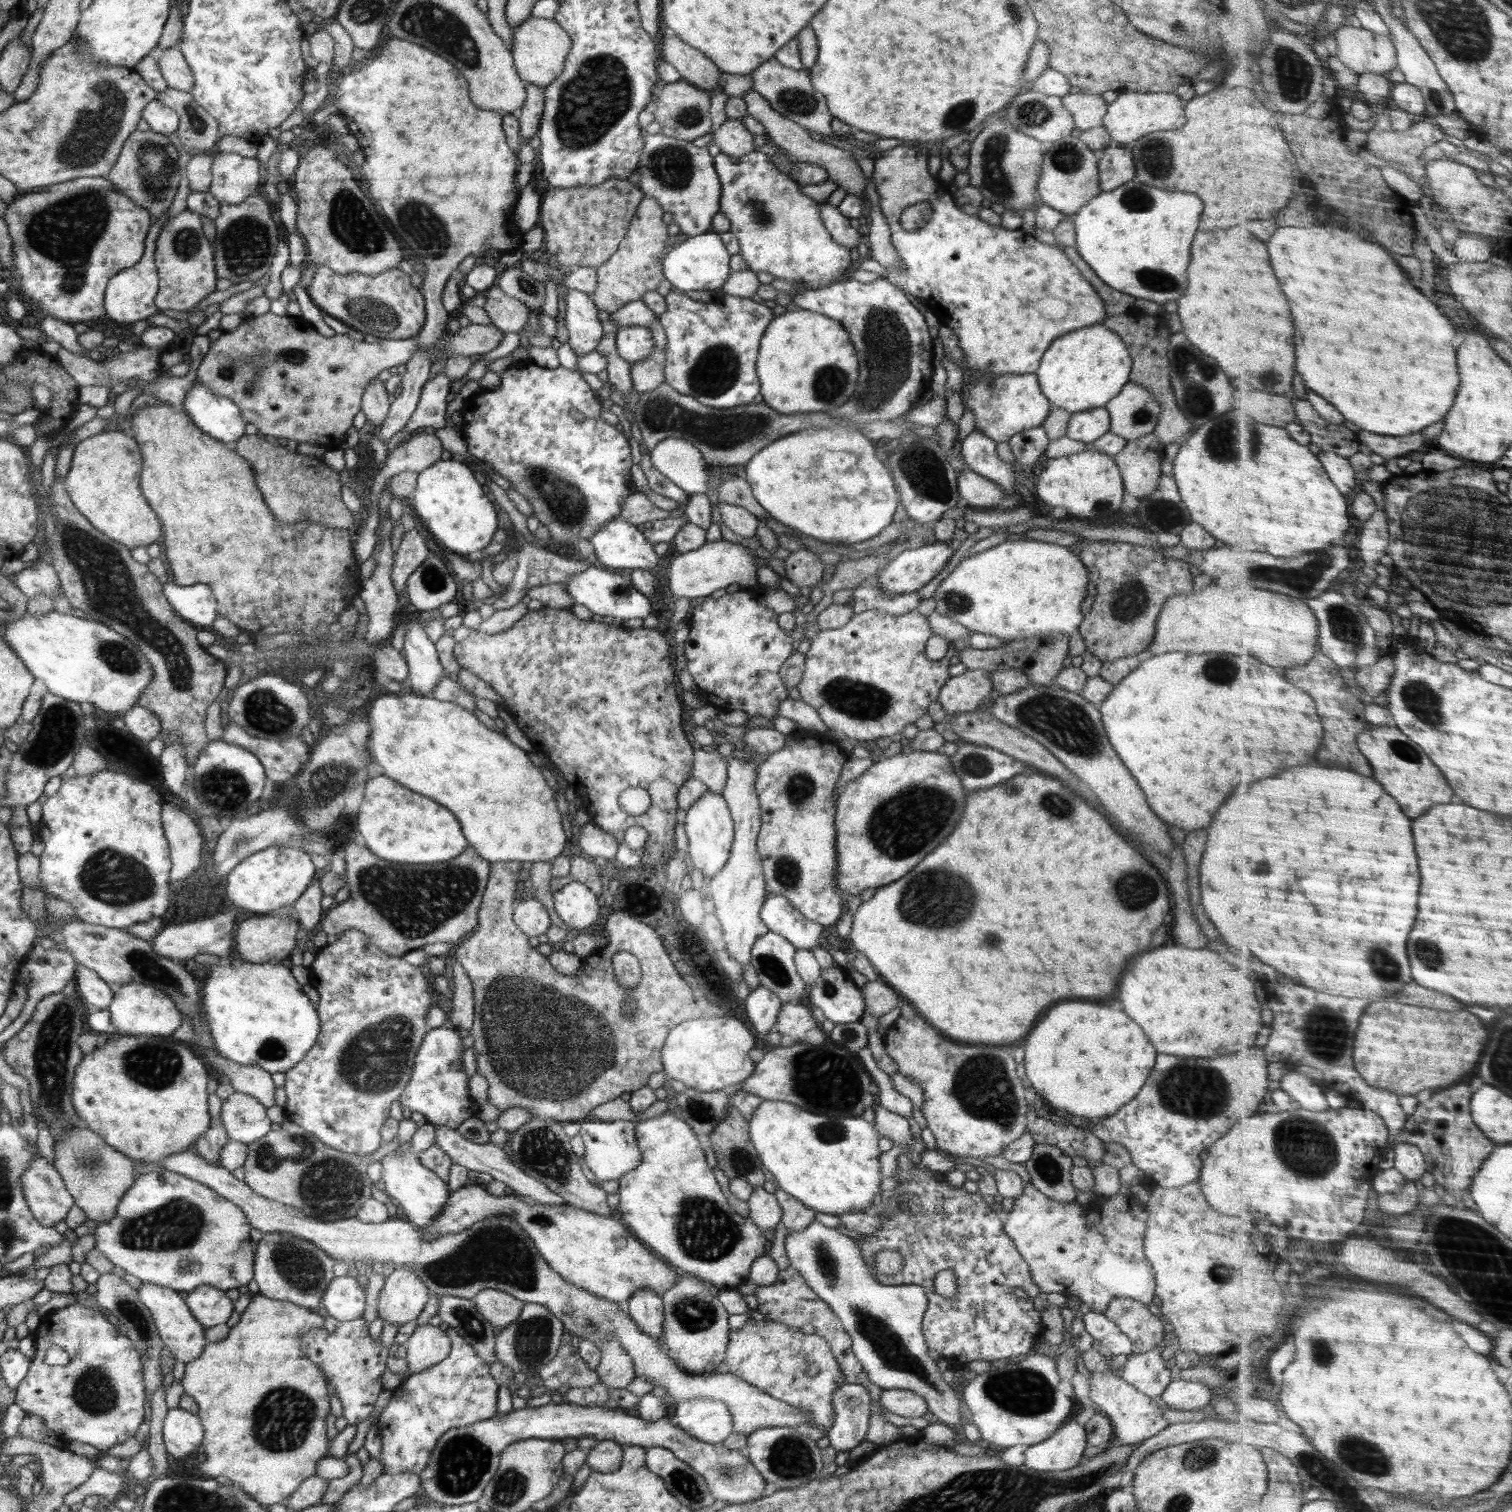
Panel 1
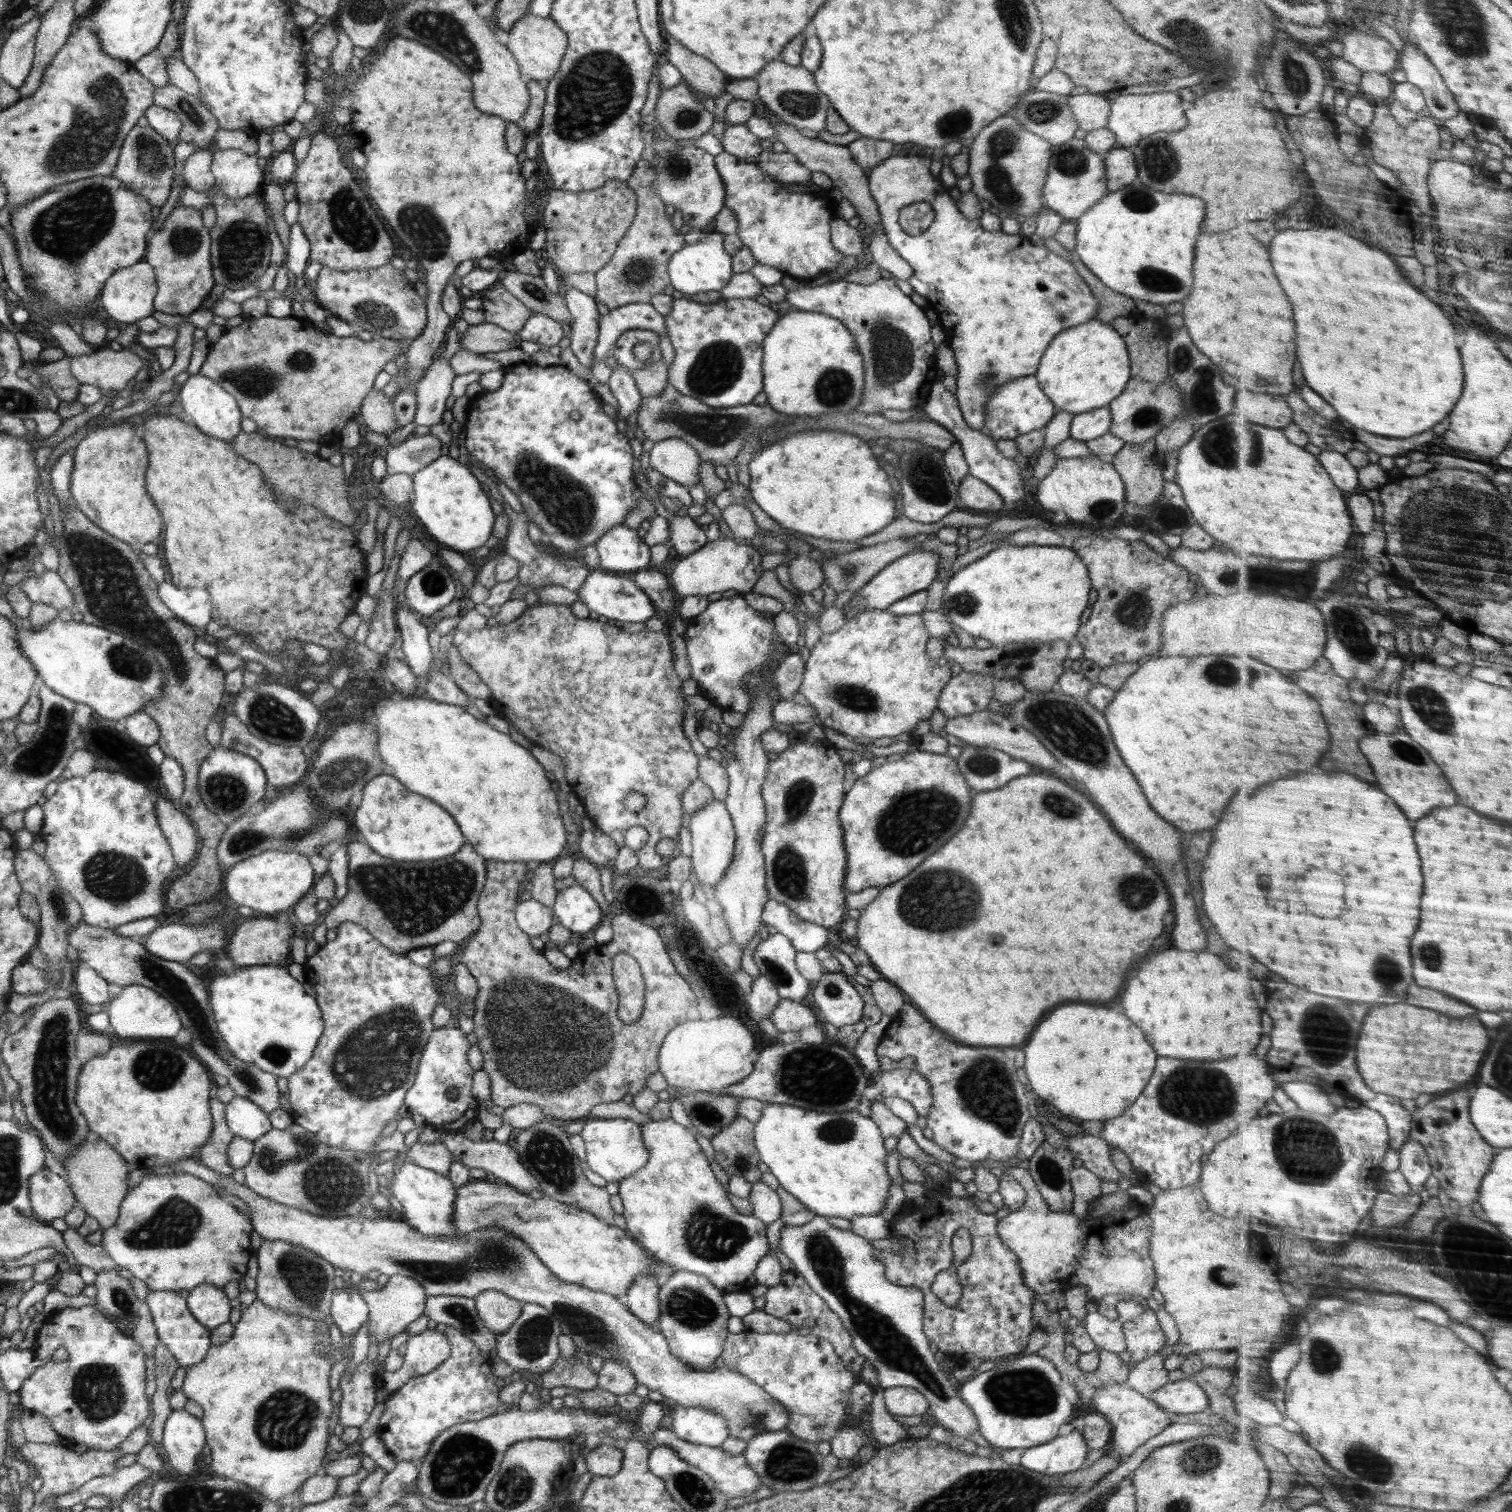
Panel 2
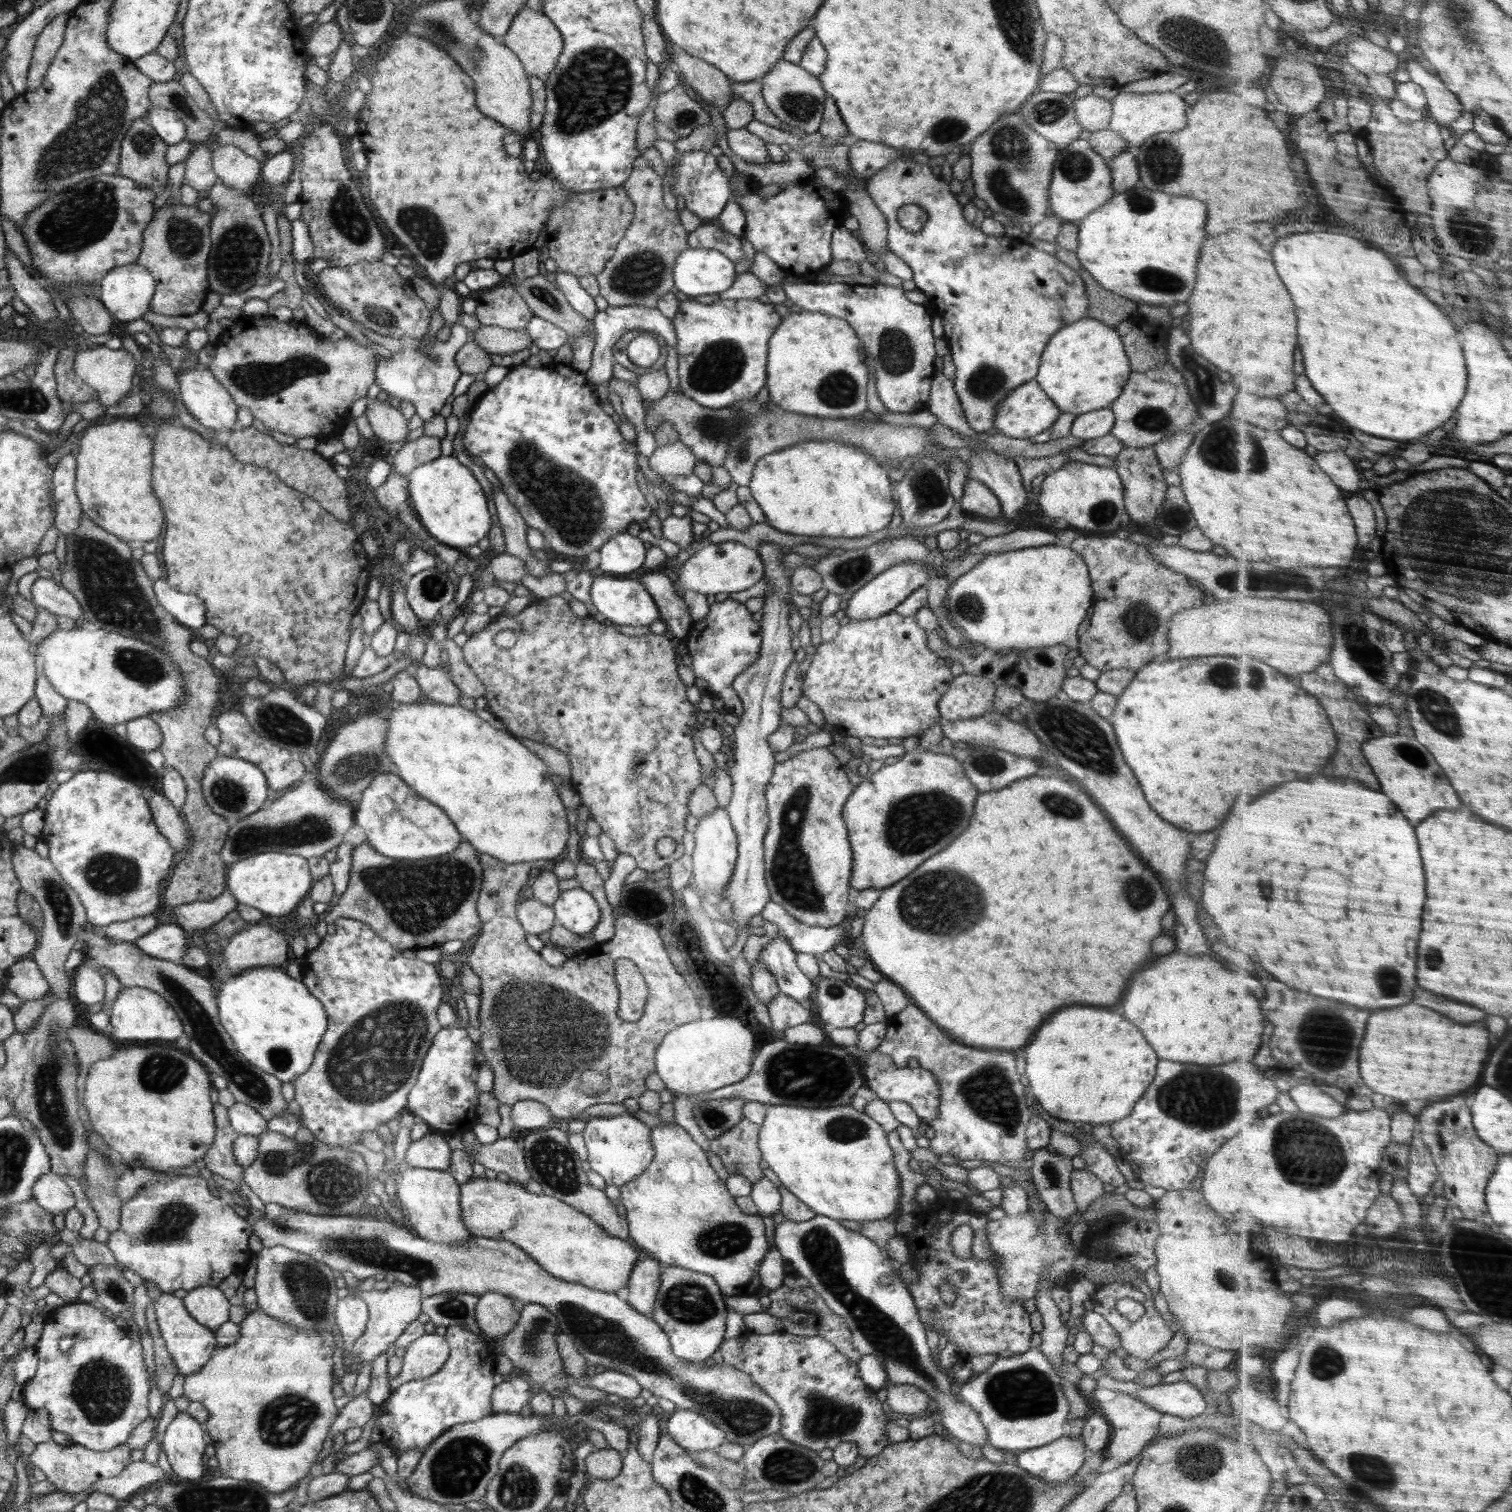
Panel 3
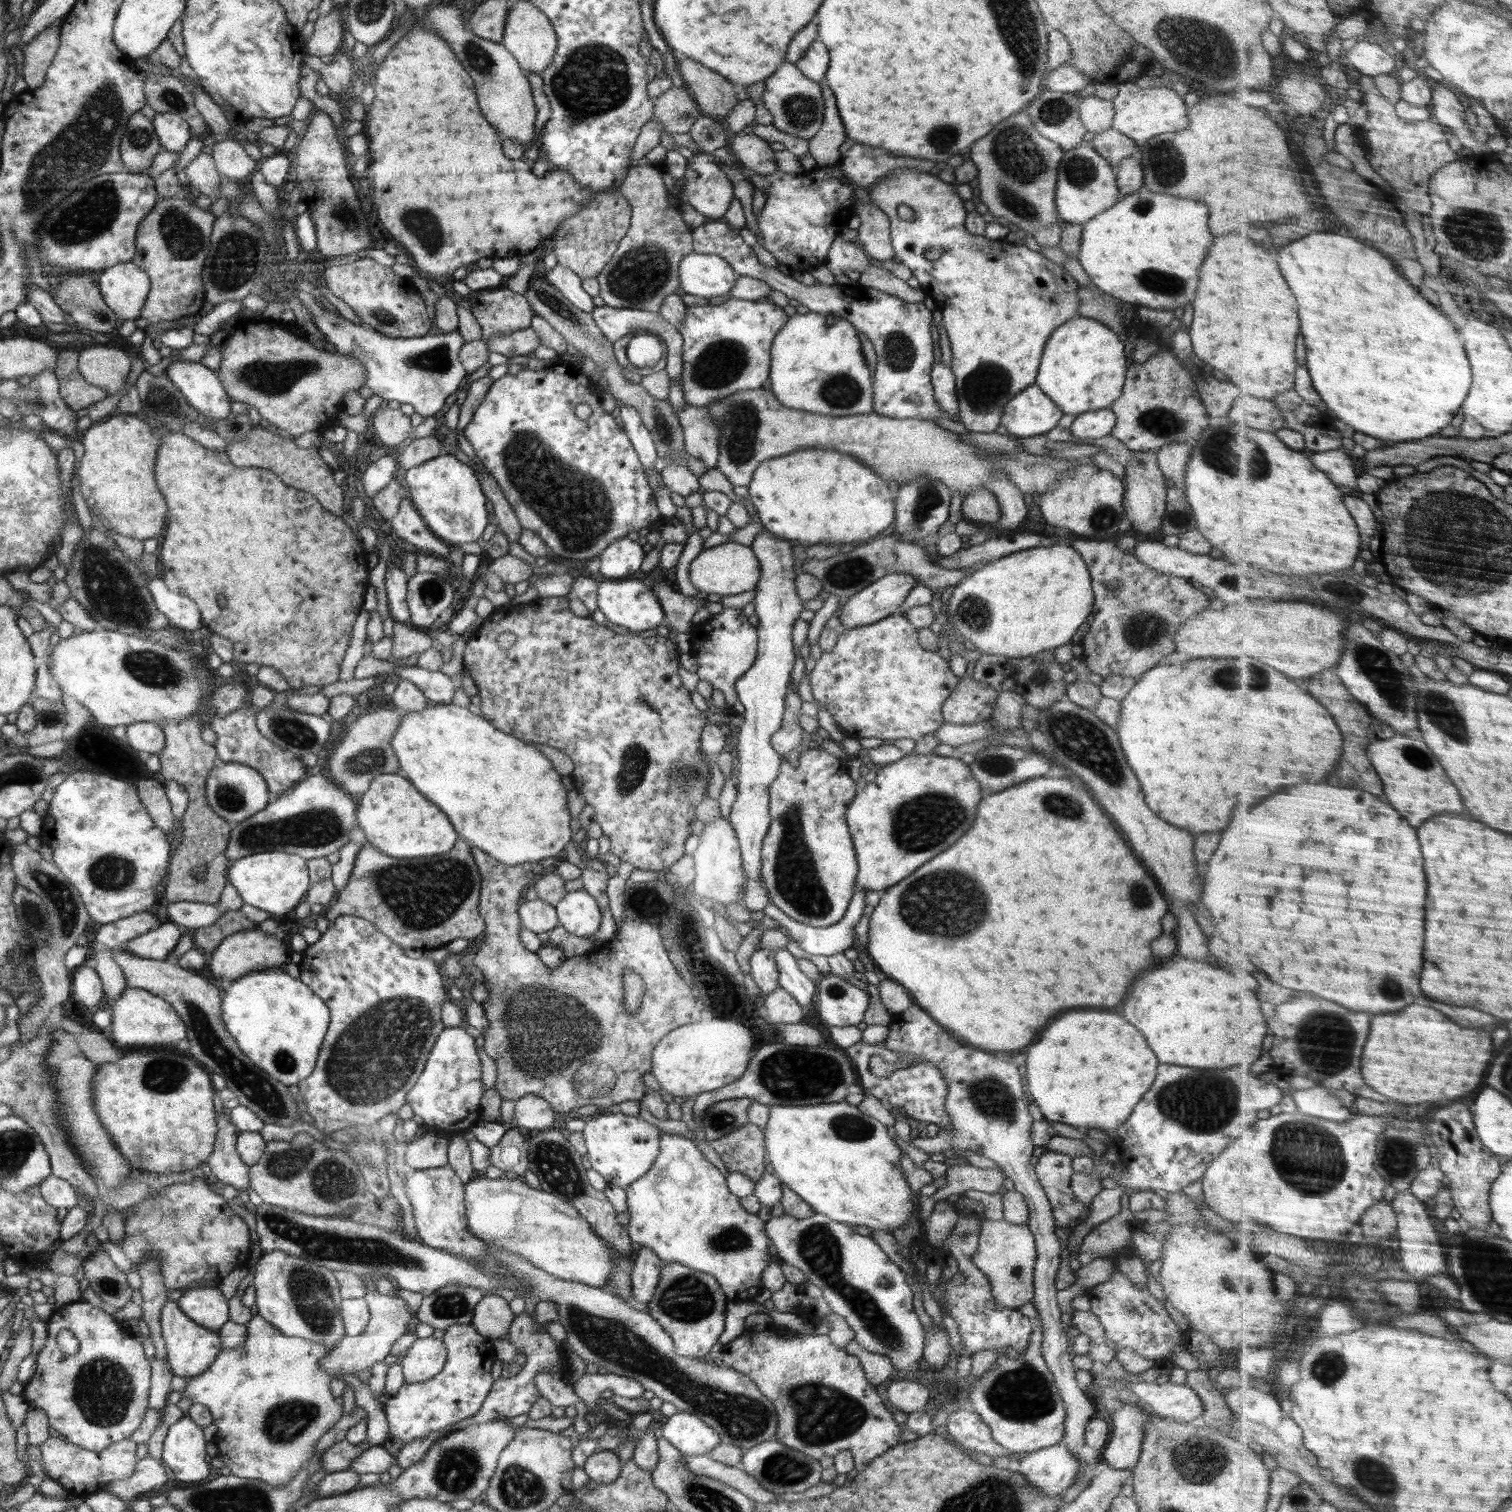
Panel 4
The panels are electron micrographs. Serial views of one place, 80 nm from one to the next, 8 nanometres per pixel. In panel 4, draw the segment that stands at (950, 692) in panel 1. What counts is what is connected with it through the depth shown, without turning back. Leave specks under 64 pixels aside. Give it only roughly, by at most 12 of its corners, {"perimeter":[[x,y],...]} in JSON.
{"perimeter":[[964,676],[942,705],[943,722],[992,718],[997,695]]}

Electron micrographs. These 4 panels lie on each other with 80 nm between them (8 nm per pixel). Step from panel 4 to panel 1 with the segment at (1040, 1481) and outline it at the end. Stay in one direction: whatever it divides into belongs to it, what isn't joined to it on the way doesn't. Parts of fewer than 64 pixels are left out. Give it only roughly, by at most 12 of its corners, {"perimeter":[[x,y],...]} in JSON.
{"perimeter":[[1070,1420],[1047,1440],[1029,1445],[1024,1465],[1039,1472],[1080,1464],[1083,1426]]}

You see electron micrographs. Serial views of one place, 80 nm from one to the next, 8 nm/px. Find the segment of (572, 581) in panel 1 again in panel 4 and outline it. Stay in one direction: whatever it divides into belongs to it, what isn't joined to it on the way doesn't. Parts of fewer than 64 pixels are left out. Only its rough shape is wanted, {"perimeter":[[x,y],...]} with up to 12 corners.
{"perimeter":[[639,580],[597,584],[598,610],[632,632],[665,624]]}

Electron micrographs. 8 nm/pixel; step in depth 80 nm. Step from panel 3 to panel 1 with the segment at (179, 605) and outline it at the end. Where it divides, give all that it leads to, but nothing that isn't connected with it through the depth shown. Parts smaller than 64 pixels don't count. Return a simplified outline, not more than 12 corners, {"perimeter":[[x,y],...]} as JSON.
{"perimeter":[[164,584],[165,599],[184,620],[211,628],[218,602],[206,584]]}

